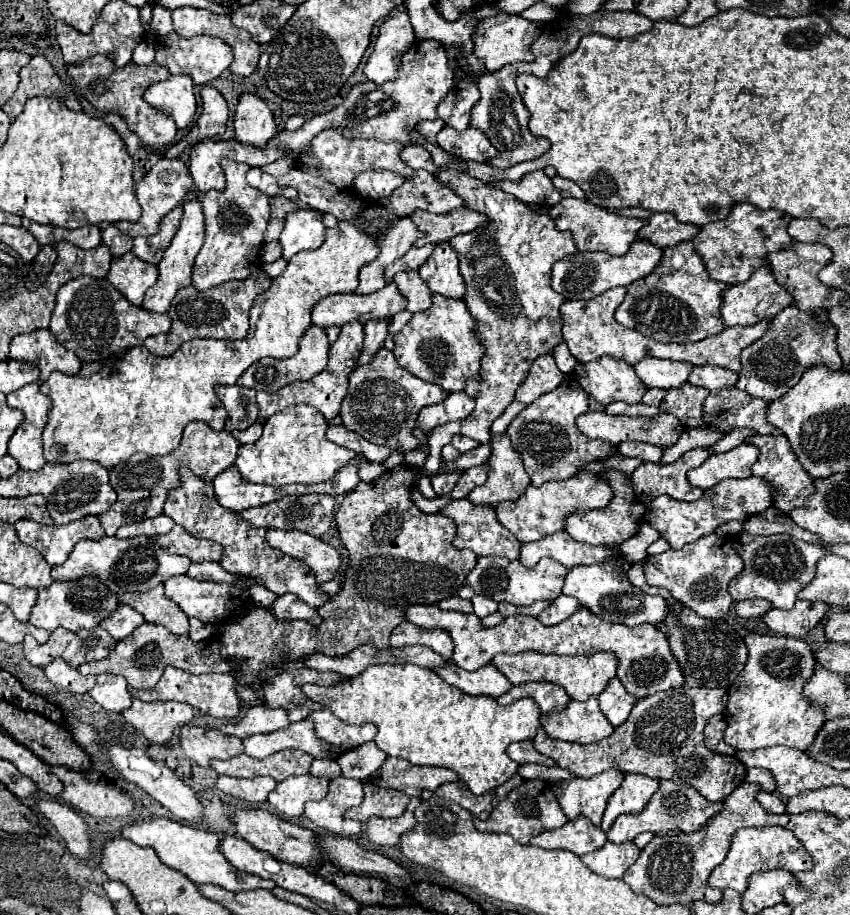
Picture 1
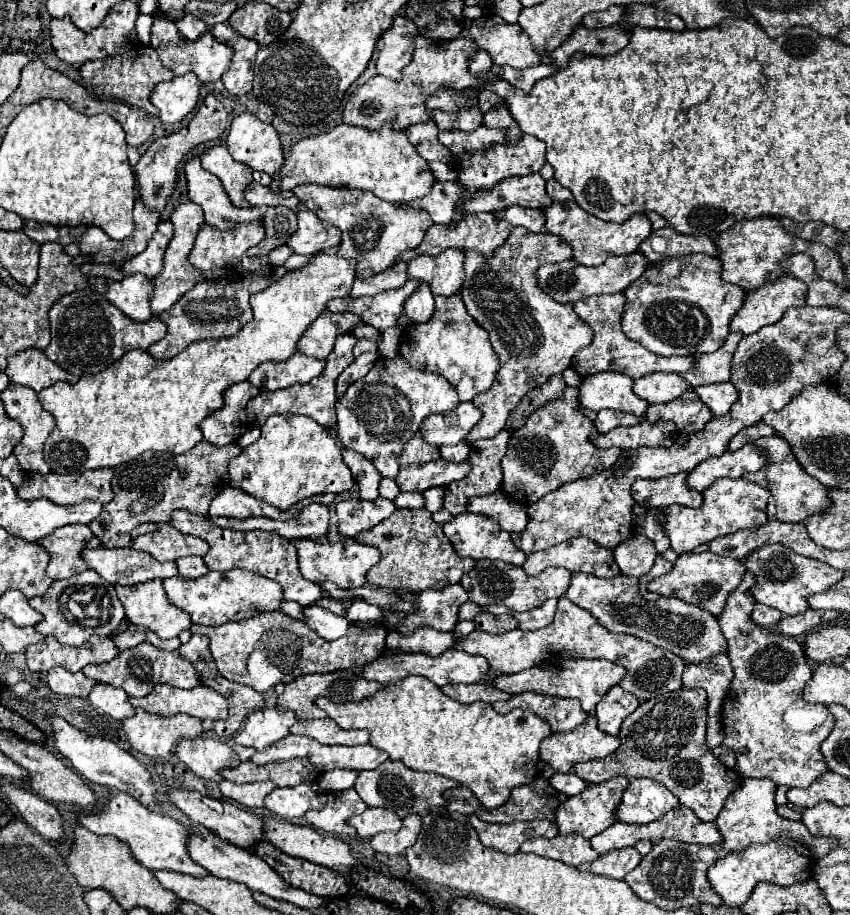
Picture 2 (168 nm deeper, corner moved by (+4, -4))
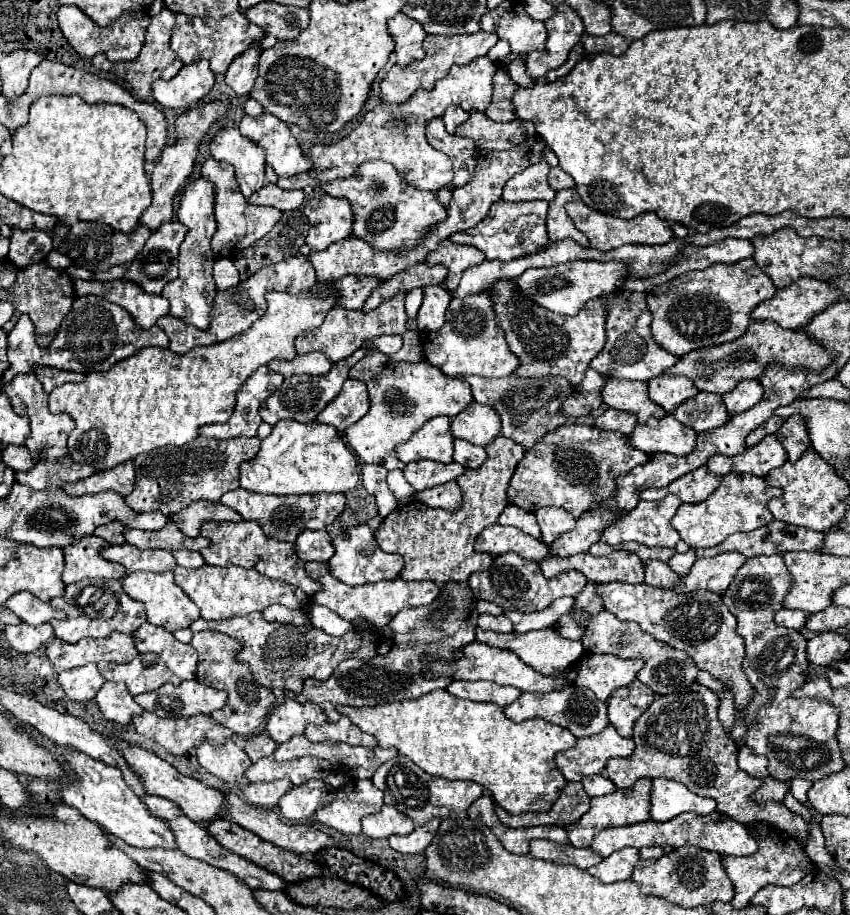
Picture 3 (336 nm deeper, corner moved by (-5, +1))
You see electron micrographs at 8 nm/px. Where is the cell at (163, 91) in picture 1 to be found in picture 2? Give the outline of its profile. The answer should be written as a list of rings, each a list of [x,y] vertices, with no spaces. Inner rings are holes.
[[[194,73],[174,77],[172,81],[156,85],[150,95],[150,101],[160,111],[162,123],[180,123],[198,103],[200,81]]]

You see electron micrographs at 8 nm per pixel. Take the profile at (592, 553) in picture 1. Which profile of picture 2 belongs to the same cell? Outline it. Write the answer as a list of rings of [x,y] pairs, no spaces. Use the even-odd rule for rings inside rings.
[[[574,537],[572,541],[562,541],[552,549],[536,551],[528,555],[526,563],[522,565],[528,575],[538,575],[546,567],[566,567],[572,573],[592,573],[606,579],[620,573],[614,561],[614,553],[610,549],[600,549],[586,537]]]

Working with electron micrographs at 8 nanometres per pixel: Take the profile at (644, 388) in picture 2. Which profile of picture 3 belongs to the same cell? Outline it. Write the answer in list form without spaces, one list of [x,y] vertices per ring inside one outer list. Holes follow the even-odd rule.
[[[657,376],[653,380],[649,380],[649,396],[665,408],[667,414],[673,414],[675,408],[693,398],[699,390],[695,388],[695,384],[691,384],[689,378],[681,378],[681,376]]]

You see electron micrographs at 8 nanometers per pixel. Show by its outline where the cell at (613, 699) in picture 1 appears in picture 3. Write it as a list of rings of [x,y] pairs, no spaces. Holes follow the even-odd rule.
[[[633,680],[629,686],[615,690],[607,702],[609,720],[615,726],[615,730],[621,736],[631,738],[635,720],[651,706],[653,700],[655,700],[655,694],[651,692],[651,688],[647,688],[639,680]]]

